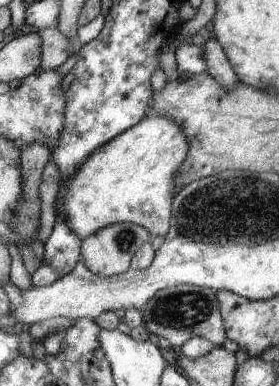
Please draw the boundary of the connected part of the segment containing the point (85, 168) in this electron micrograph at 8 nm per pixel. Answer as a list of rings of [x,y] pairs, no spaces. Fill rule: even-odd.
[[[145,115],[139,123],[96,148],[84,160],[84,163],[81,163],[79,171],[73,173],[70,179],[60,182],[54,202],[56,216],[57,213],[60,213],[68,224],[69,230],[77,233],[82,239],[113,223],[141,225],[148,229],[153,237],[167,236],[170,231],[169,220],[173,219],[171,214],[171,198],[175,196],[173,179],[176,170],[188,155],[189,147],[184,129],[172,118]],[[145,202],[151,204],[151,210],[143,212],[141,204],[145,204]]]

